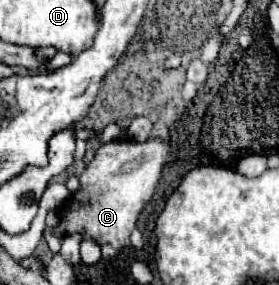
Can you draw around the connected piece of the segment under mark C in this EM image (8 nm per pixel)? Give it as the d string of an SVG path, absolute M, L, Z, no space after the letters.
M155 138L147 142L113 140L101 144L93 162L81 174L81 190L71 196L77 210L63 210L59 222L59 236L73 232L87 232L87 238L99 244L113 244L115 248L129 246L129 236L135 230L141 210L151 200L161 182L163 168L175 162L175 152L169 142Z

